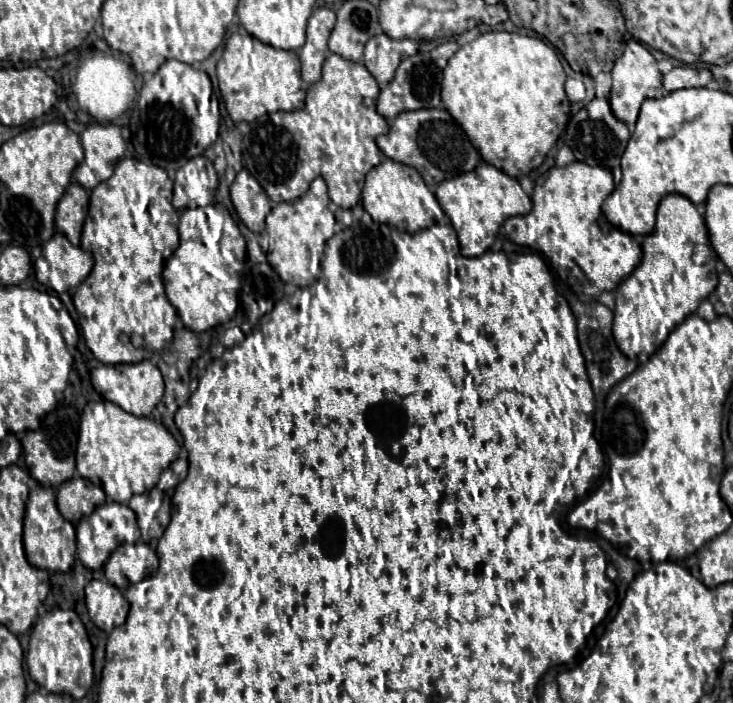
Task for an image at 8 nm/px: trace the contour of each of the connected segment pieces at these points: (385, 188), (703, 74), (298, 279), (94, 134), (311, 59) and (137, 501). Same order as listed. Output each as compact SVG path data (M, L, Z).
M384 158L376 168L368 172L362 190L362 206L372 220L396 226L402 232L418 232L434 224L450 224L434 194L426 188L422 176L414 168L390 158Z
M678 66L664 74L664 88L668 92L682 90L682 88L702 88L712 80L712 72L706 68L690 68Z
M316 178L308 192L294 202L280 202L266 216L266 234L270 234L268 262L282 282L308 288L320 276L320 262L328 238L334 236L334 214L328 210L330 198L324 178Z
M90 124L82 132L80 140L84 148L84 162L74 170L74 180L86 190L92 190L96 184L112 176L116 162L126 152L126 142L120 128L114 124Z
M322 6L316 8L308 20L306 44L300 48L298 58L302 62L302 80L314 84L322 76L322 64L328 54L328 38L336 24L336 14Z
M152 488L146 494L132 496L128 506L136 512L144 542L161 538L171 518L170 499L163 492Z

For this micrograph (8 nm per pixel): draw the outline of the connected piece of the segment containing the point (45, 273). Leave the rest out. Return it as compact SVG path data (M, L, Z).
M54 234L42 256L34 262L34 272L38 282L57 294L68 292L74 286L82 284L92 270L92 254L72 246L64 234Z

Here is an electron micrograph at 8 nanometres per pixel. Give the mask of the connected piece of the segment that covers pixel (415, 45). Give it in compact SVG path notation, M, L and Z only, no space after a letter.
M378 34L372 40L368 40L364 48L364 66L380 84L388 84L392 80L396 66L402 58L412 56L418 52L422 40L394 40L386 34Z

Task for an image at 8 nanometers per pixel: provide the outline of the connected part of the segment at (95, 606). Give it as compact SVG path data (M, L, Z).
M92 580L84 592L90 620L98 628L112 632L126 621L130 606L116 586L106 580Z

